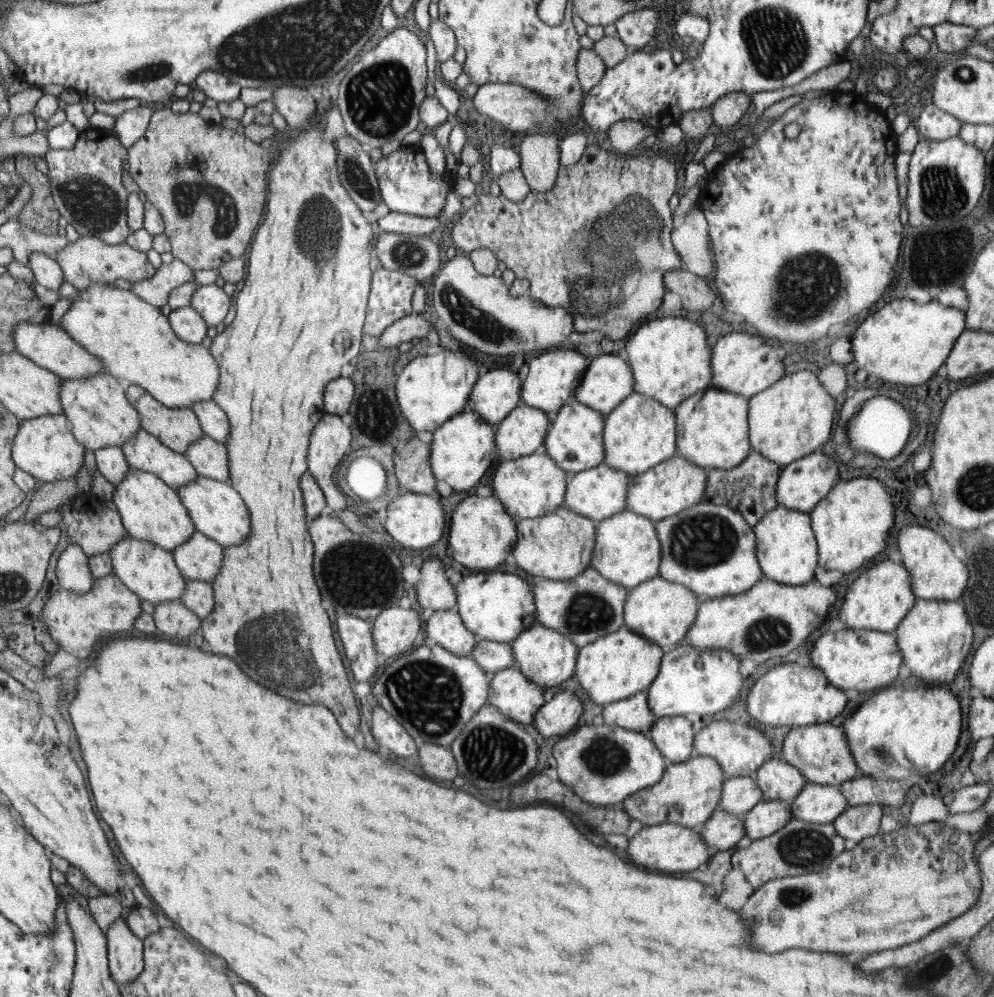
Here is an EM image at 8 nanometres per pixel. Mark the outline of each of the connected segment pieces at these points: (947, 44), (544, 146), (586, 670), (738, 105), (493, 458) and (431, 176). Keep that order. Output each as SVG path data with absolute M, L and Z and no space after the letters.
M945 22L933 26L934 42L940 48L943 53L955 53L962 52L977 44L972 39L976 35L976 28L970 26L964 26L962 24L952 24L951 22Z
M533 131L520 146L520 172L532 191L546 192L557 182L561 164L561 140L558 134Z
M622 626L620 630L602 636L580 649L575 677L578 678L580 686L584 688L584 692L588 694L592 702L596 704L617 703L636 695L637 692L646 690L653 683L653 680L657 678L665 653L661 645Z
M729 92L716 100L716 104L711 108L713 122L722 130L728 126L736 126L741 116L747 112L752 102L752 96L743 92Z
M474 411L461 412L448 422L441 424L432 433L430 461L433 475L437 480L444 480L454 492L478 488L486 474L490 474L500 463L497 447L497 430Z
M402 146L390 155L384 155L375 168L381 197L390 211L421 217L437 217L440 214L450 190L450 184L446 182L448 174L444 177L434 174L418 146Z

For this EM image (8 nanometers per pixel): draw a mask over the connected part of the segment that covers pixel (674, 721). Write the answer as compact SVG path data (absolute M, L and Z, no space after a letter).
M684 716L660 717L647 735L671 763L687 761L692 754L694 730Z

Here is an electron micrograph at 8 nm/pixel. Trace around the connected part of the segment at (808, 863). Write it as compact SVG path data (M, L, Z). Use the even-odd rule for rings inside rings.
M792 818L780 831L772 836L752 841L746 849L737 849L731 856L734 869L742 869L745 879L755 888L764 886L769 880L782 877L810 874L828 866L841 852L844 841L833 823L812 824Z

